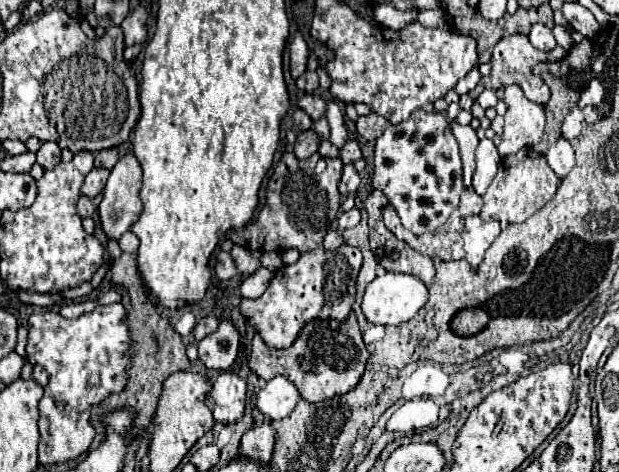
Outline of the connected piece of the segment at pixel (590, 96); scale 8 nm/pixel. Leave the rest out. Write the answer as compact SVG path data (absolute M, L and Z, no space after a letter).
M595 78L595 80L591 80L591 82L587 84L587 88L583 90L577 106L579 106L579 108L583 108L585 104L597 106L601 100L603 100L603 86L601 86L601 82Z

